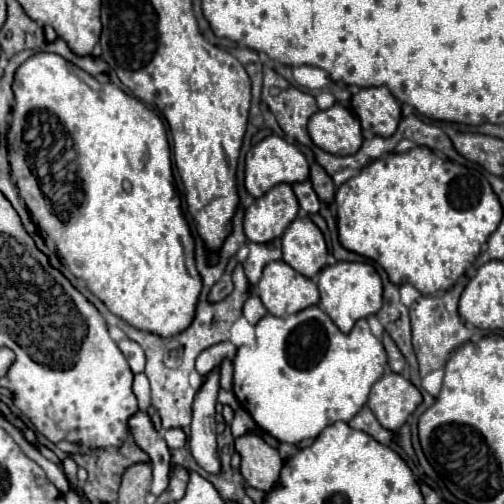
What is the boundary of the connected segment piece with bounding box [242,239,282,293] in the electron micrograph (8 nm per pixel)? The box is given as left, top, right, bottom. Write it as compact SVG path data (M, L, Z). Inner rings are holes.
M274 239L270 243L250 243L250 255L248 259L242 263L244 265L244 271L246 271L246 277L250 279L252 283L252 293L254 293L254 287L256 283L260 281L260 275L262 275L262 269L272 263L272 261L280 261L282 259L282 249L280 249L280 239Z

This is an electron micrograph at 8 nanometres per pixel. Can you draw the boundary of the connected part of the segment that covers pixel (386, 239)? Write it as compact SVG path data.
M426 147L372 161L336 191L336 207L342 247L380 263L394 285L410 283L422 295L450 289L502 219L502 205L480 173L450 165Z

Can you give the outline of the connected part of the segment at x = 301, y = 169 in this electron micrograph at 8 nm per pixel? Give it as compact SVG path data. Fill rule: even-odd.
M270 135L246 153L244 187L254 199L262 197L274 185L280 185L280 183L292 185L292 183L302 183L306 179L308 179L308 161L306 161L306 157L294 145L286 143L282 137Z

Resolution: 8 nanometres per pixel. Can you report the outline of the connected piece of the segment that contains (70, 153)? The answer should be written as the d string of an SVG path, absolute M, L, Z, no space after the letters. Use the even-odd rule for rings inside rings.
M34 53L32 57L28 57L14 73L14 81L12 81L12 91L14 91L14 107L11 107L11 122L7 133L8 148L7 159L10 163L10 179L12 183L16 181L18 194L20 191L21 202L28 207L28 212L38 223L32 219L34 227L26 229L29 232L38 232L43 238L45 244L51 252L56 255L58 262L66 263L66 267L70 269L72 277L69 281L76 287L76 283L80 285L80 281L86 283L86 287L108 305L108 309L112 313L116 313L118 317L122 317L126 323L134 325L136 329L146 329L150 333L162 333L162 337L172 337L174 333L180 333L182 329L186 329L186 325L190 325L190 321L194 319L194 305L198 301L200 289L202 289L202 279L196 271L196 263L194 263L194 239L190 235L190 227L186 223L186 219L180 213L180 199L172 187L172 161L170 161L170 145L168 145L168 137L166 137L166 129L162 125L162 121L158 119L156 113L152 113L150 109L144 107L142 101L134 99L132 95L124 93L122 89L118 89L112 83L98 83L90 73L82 71L80 67L76 67L74 63L66 61L64 57L56 55L56 53ZM128 179L132 183L132 191L126 193L122 189L122 181Z

